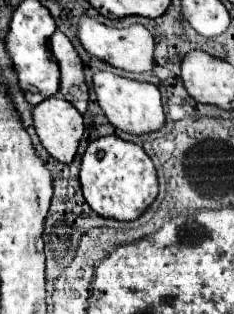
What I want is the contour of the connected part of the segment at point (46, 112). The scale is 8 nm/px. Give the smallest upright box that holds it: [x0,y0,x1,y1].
[34,95,84,163]

